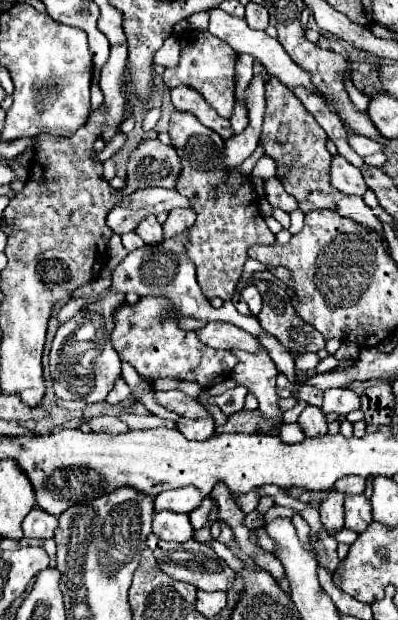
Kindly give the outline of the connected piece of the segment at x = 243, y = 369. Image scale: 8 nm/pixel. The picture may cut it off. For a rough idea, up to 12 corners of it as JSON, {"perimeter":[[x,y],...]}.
{"perimeter":[[261,348],[235,350],[231,378],[253,392],[263,418],[279,418],[279,370]]}

